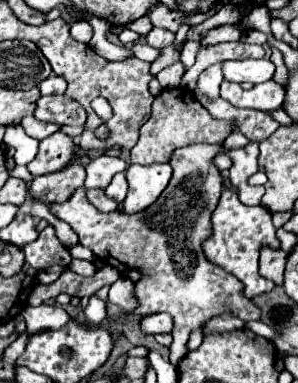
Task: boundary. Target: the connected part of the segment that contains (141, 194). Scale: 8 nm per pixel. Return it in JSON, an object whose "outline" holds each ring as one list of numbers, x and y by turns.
{"outline":[[132,164,126,170,130,188,128,188,128,194,122,204,124,212,136,214,136,212,152,206,152,202,156,202,156,198,166,188,170,176,172,176,170,164,150,164,150,166]]}

